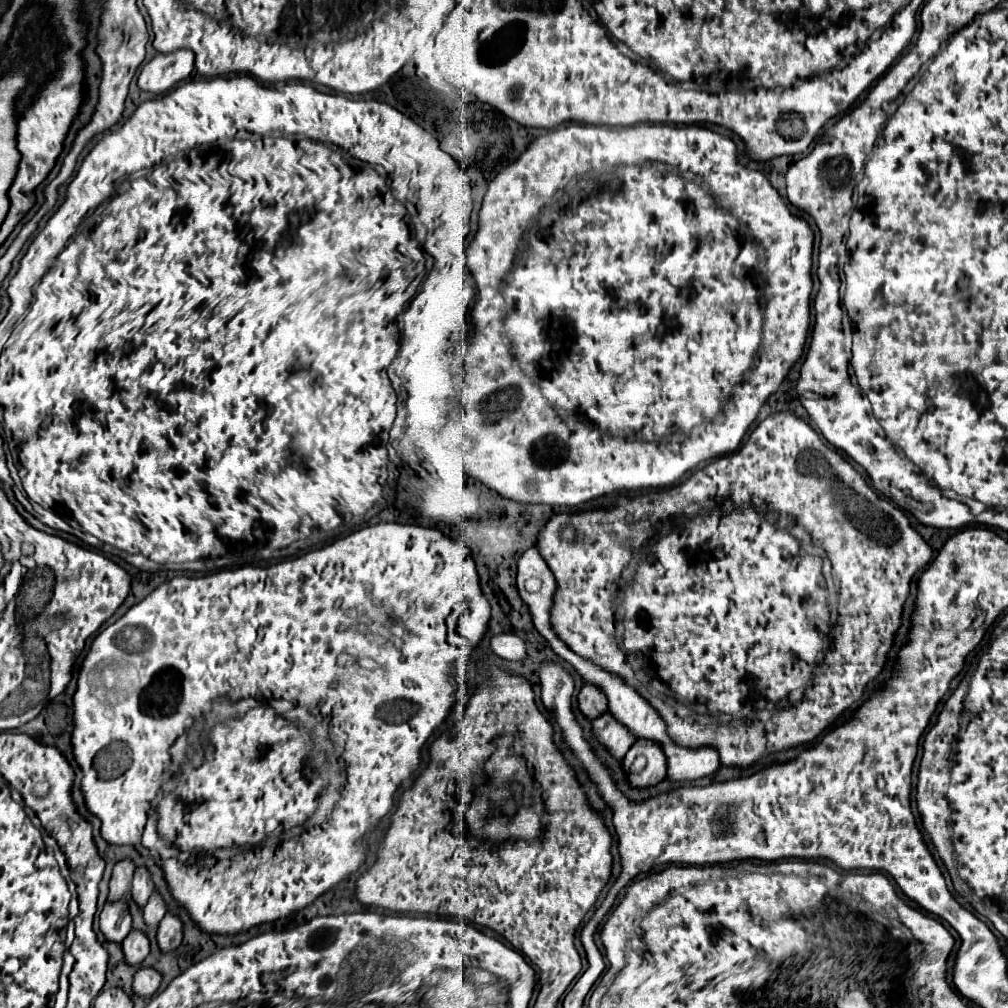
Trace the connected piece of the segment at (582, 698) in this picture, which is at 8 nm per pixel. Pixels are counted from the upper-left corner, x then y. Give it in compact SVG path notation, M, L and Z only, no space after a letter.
M585 684L577 696L577 702L579 702L579 708L585 716L589 718L595 718L599 714L605 712L607 708L607 698L603 694L603 690L599 686L593 686L593 684Z

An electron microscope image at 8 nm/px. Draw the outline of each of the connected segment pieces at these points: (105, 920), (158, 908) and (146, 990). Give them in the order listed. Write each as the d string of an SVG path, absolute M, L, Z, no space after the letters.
M121 898L121 902L105 902L99 914L99 928L107 940L123 942L131 930L131 914L125 898Z
M155 890L155 892L151 894L151 898L149 898L149 902L147 902L145 908L143 908L143 918L145 918L147 924L157 926L159 920L163 918L165 910L167 910L167 908L165 908L165 900L163 900L163 896Z
M139 966L133 980L133 992L141 996L153 996L163 980L163 974L153 966Z

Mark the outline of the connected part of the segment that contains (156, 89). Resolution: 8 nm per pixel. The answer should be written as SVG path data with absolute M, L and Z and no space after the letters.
M175 50L171 54L157 54L145 64L139 76L139 88L151 94L165 94L179 82L187 80L195 70L195 54L191 50Z

